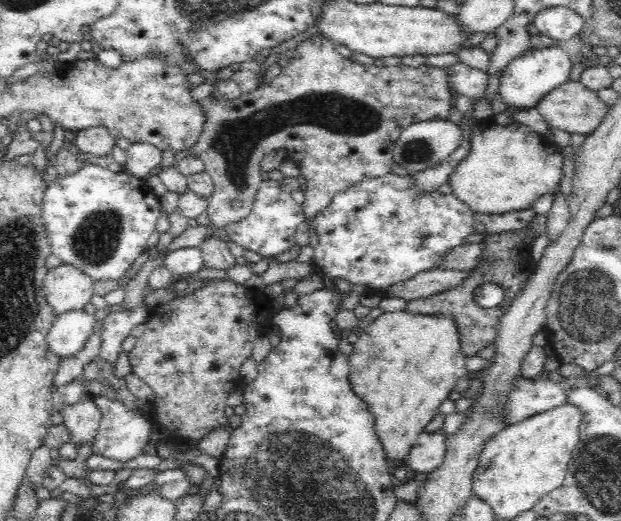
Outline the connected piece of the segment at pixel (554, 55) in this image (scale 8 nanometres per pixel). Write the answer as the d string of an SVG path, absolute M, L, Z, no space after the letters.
M537 44L522 51L515 59L512 59L503 69L500 80L500 91L503 102L514 109L527 109L535 107L539 99L543 99L550 91L570 80L571 69L574 66L574 55L563 49L559 44L541 46Z

